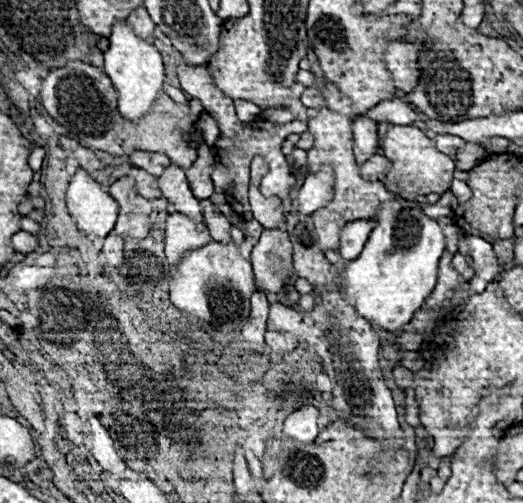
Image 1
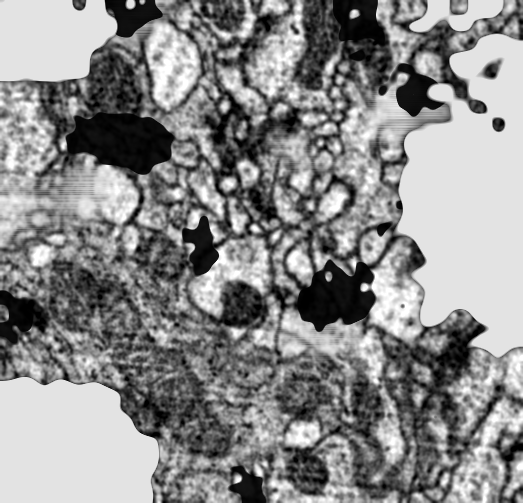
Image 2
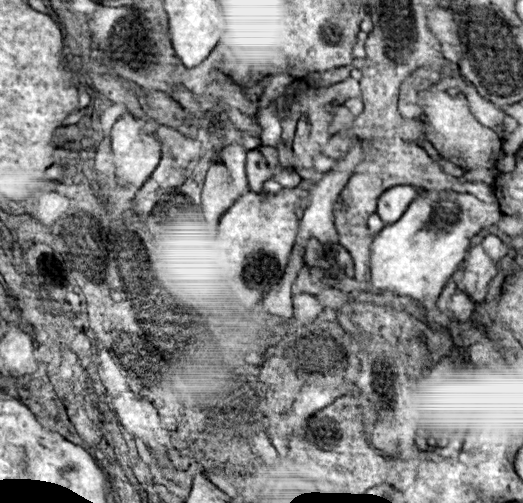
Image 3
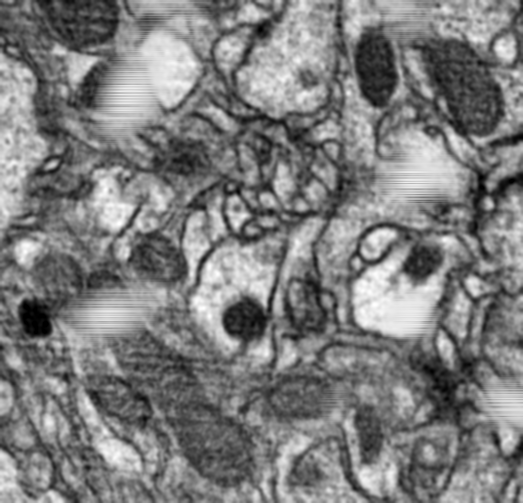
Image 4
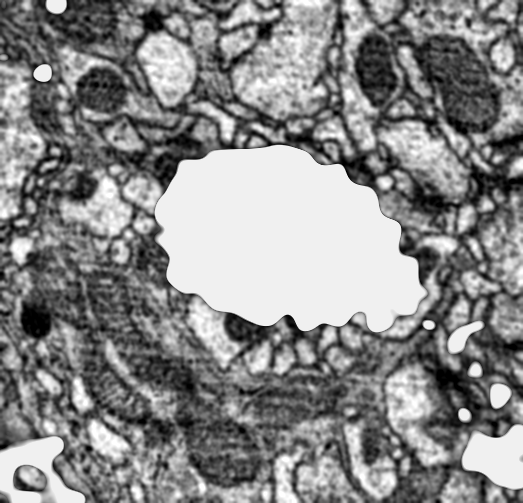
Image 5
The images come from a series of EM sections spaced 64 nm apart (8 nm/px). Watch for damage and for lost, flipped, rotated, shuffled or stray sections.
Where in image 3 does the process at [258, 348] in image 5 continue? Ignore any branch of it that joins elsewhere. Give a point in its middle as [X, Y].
[278, 302]

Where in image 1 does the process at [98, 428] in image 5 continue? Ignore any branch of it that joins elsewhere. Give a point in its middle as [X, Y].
[148, 502]

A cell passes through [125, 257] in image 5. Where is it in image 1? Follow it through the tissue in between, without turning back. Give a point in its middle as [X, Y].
[113, 249]

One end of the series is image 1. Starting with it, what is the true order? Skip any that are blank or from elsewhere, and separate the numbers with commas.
1, 2, 3, 4, 5

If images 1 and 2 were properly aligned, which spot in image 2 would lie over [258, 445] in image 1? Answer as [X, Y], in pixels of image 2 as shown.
[260, 443]

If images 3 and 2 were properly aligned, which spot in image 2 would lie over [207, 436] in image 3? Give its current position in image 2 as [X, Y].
[192, 480]

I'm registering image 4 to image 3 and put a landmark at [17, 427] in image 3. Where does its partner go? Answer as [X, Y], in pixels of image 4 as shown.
[2, 475]

